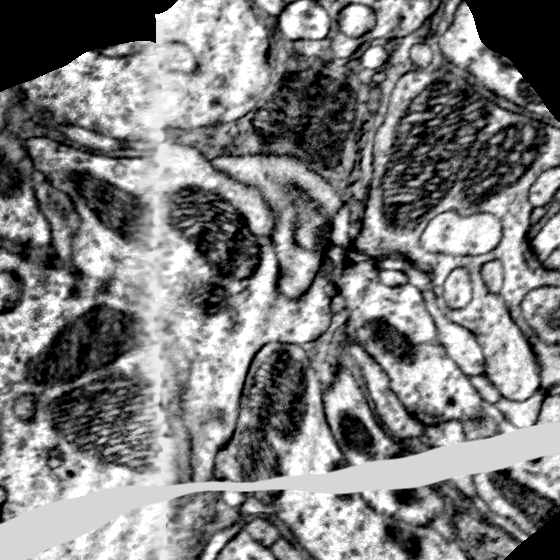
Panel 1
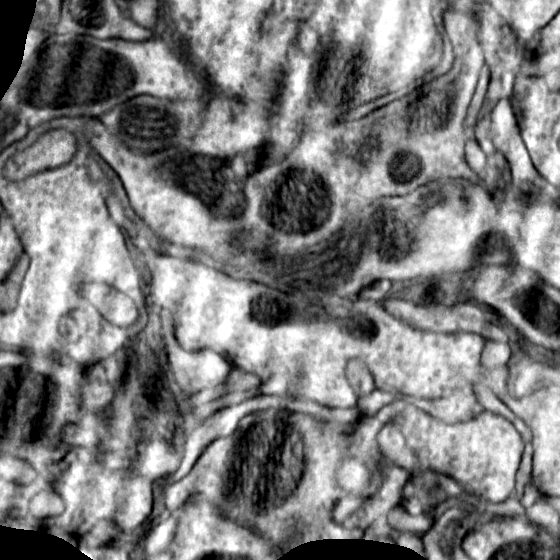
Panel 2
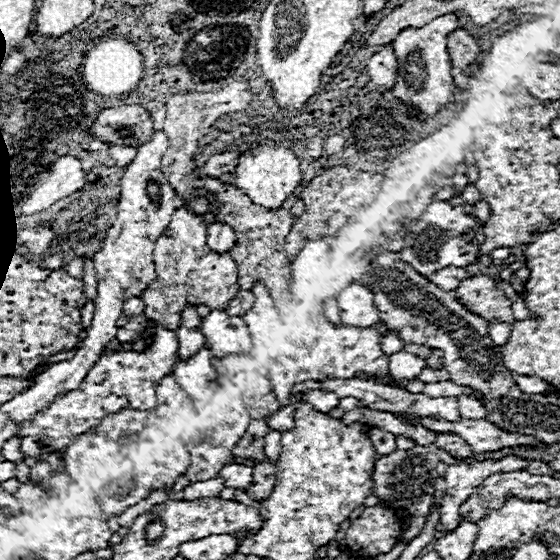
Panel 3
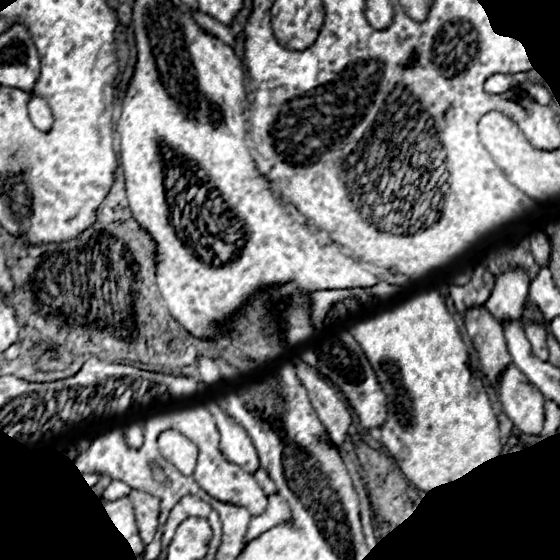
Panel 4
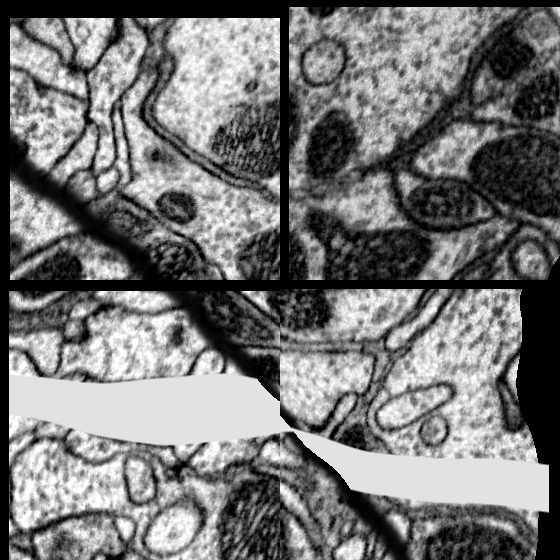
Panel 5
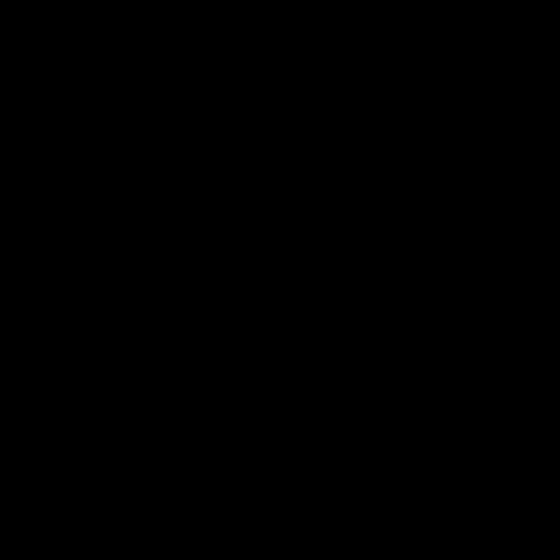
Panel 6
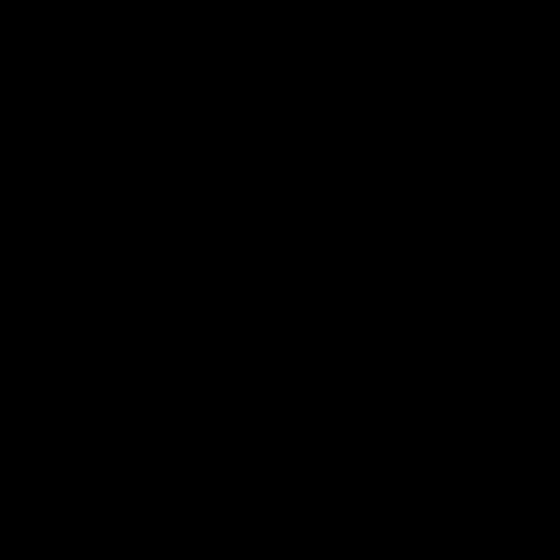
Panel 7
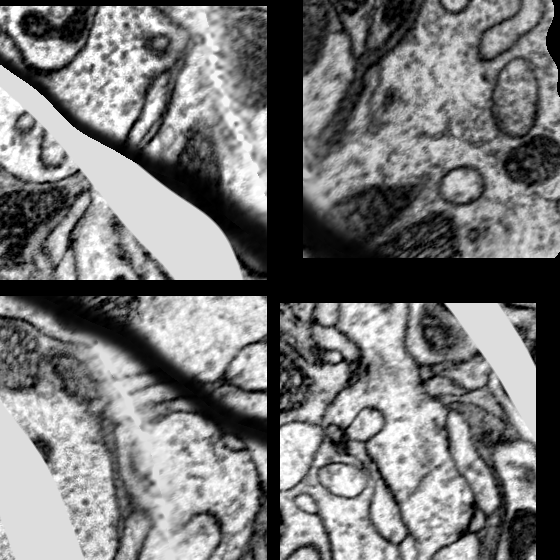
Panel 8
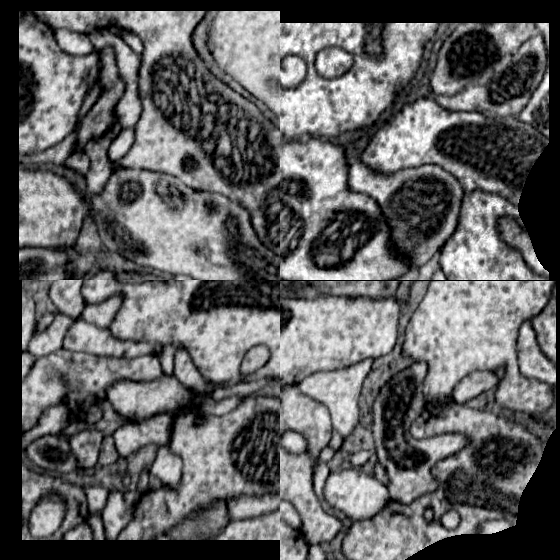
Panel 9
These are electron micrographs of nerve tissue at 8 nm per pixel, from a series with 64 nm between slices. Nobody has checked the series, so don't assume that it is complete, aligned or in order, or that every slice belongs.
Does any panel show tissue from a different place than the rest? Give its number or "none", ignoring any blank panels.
3

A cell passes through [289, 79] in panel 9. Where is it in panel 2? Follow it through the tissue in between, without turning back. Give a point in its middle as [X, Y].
[307, 37]

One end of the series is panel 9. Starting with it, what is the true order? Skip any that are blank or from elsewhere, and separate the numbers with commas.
9, 2, 5, 8, 1, 4

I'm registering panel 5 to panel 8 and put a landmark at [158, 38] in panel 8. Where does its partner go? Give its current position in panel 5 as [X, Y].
[537, 257]

